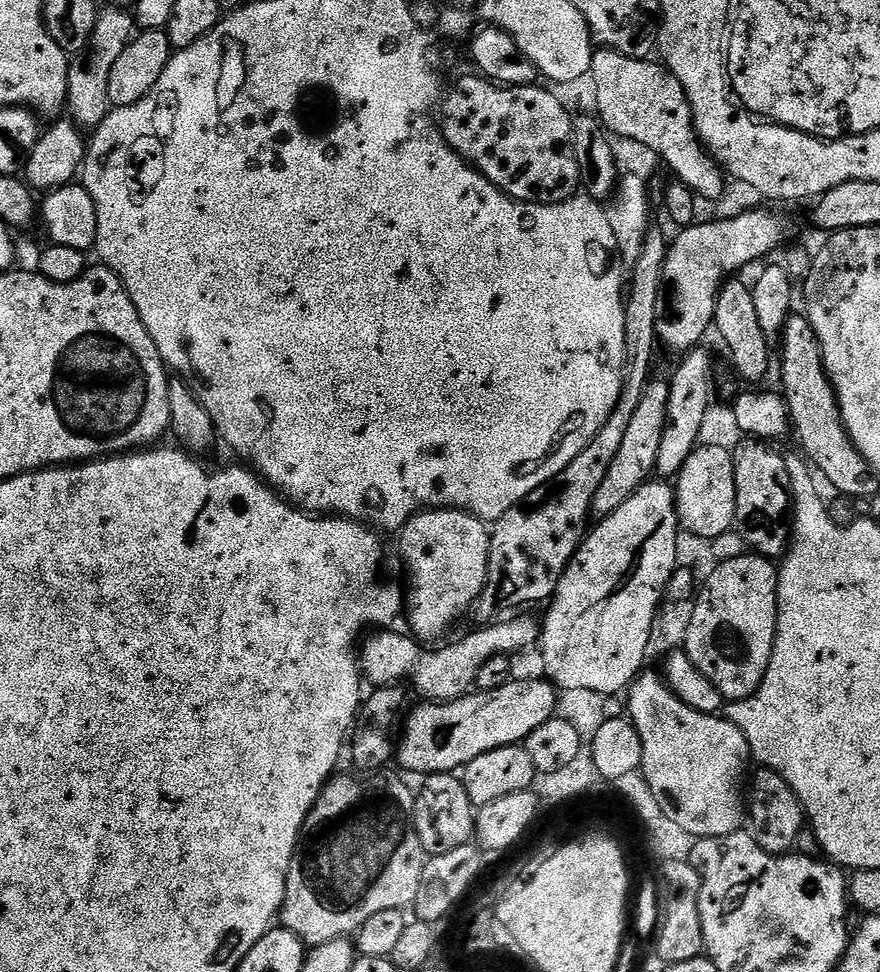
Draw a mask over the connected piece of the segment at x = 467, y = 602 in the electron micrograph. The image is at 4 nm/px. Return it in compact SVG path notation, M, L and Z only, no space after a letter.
M425 508L410 517L399 529L400 556L408 567L408 584L406 583L406 616L411 635L421 641L436 640L444 636L464 615L469 615L476 599L482 594L488 559L490 558L490 528L485 521L458 508Z

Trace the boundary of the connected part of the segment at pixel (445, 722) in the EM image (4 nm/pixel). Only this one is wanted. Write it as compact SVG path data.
M543 678L534 681L511 679L498 686L498 690L473 690L457 700L420 702L403 721L398 736L398 764L400 760L408 772L455 773L474 762L478 754L523 745L525 738L538 730L542 722L557 715L557 699L556 685Z

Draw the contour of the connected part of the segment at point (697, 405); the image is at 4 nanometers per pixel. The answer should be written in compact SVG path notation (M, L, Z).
M697 346L679 357L680 365L668 380L668 401L666 402L666 426L662 430L662 442L658 446L655 475L660 478L676 478L687 459L699 445L699 435L706 412L712 399L712 356Z

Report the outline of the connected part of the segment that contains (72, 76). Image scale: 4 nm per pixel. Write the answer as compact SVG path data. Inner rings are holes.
M115 6L101 7L96 17L94 34L90 34L90 42L86 42L86 46L81 52L77 52L71 57L68 65L66 112L72 123L78 125L81 130L95 130L108 117L110 70L131 43L136 31L136 21L129 9Z

